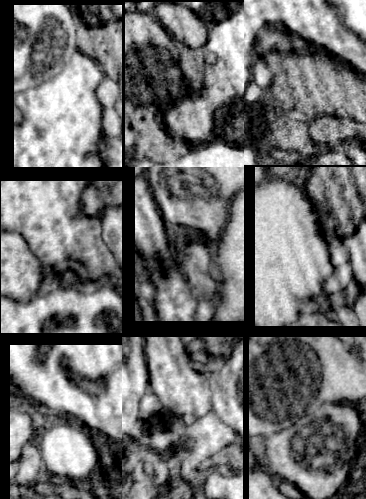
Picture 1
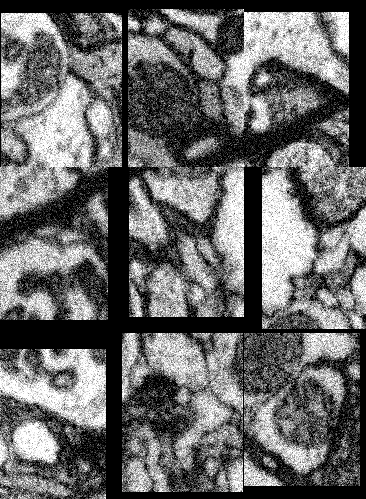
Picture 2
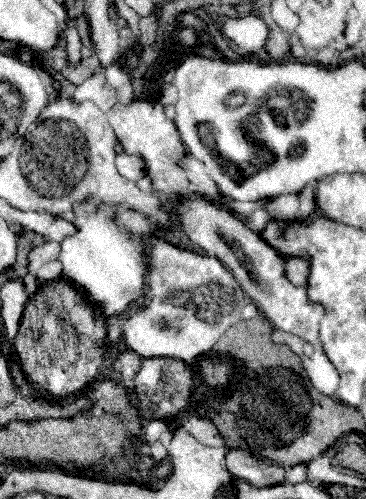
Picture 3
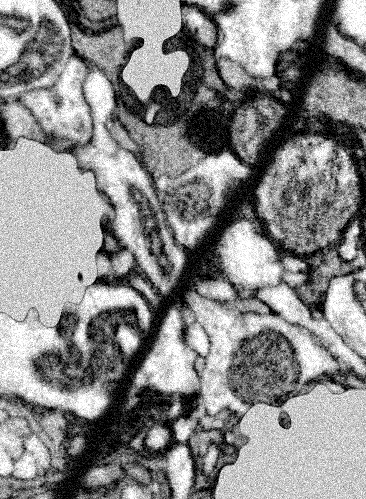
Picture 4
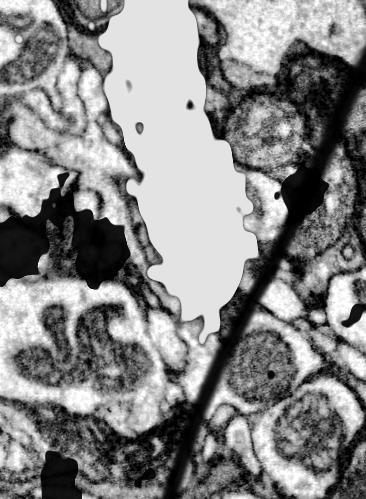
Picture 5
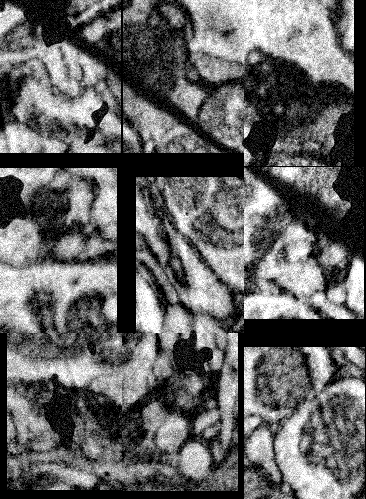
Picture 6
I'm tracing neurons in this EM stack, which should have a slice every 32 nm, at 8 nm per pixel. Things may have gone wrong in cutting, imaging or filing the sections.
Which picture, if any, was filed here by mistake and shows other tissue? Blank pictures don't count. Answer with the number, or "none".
none

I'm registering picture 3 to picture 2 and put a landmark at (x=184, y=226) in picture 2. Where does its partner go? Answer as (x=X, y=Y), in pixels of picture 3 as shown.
(x=179, y=242)

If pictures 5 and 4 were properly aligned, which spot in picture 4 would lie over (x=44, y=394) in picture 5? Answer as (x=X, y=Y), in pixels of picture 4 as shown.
(x=53, y=399)

